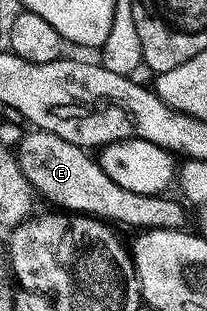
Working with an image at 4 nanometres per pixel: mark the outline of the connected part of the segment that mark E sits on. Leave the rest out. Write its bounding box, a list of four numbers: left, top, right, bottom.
[17,130,188,231]

